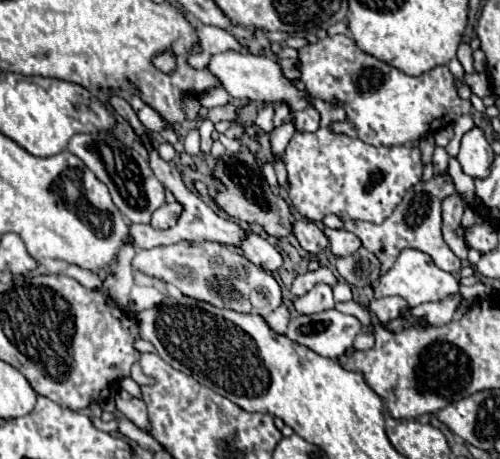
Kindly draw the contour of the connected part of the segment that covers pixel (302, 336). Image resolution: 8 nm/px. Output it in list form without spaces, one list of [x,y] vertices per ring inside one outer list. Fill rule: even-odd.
[[[325,310],[321,314],[299,314],[289,322],[287,336],[303,346],[309,346],[321,356],[337,358],[359,334],[361,322],[355,316],[341,314],[337,310]]]

